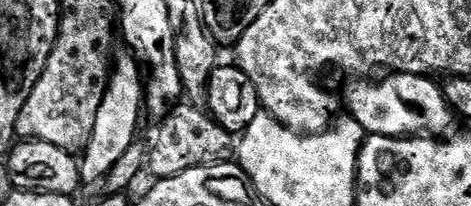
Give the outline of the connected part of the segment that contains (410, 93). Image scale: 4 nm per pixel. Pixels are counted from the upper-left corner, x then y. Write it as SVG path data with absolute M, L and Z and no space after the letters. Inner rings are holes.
M392 72L391 74L385 76L388 77L386 77L381 84L375 84L374 81L368 80L372 78L352 78L352 81L350 81L349 84L344 88L344 100L346 103L348 103L349 110L352 111L349 112L351 119L357 120L357 122L362 125L365 133L367 133L368 136L402 136L405 138L420 138L425 136L428 138L440 138L449 131L447 128L451 126L452 120L454 121L454 113L451 106L448 104L448 99L444 96L443 87L441 87L439 83L436 85L434 82L435 79L426 76L415 76L409 72Z

